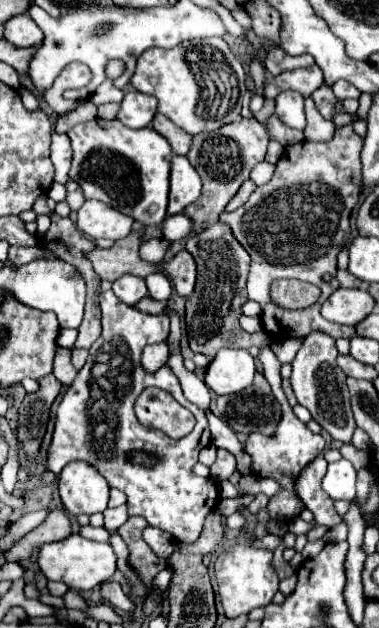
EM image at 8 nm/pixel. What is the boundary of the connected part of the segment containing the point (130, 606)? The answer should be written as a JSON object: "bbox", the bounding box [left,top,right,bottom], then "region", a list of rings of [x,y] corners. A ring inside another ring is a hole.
{"bbox":[100,580,135,612],"region":[[[113,580],[103,582],[103,584],[101,584],[100,592],[105,602],[109,602],[109,604],[125,612],[135,610],[135,603],[130,597],[124,594],[122,587],[119,586],[117,582],[113,582]]]}

